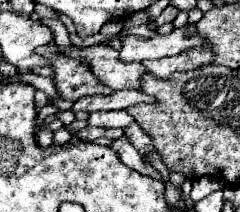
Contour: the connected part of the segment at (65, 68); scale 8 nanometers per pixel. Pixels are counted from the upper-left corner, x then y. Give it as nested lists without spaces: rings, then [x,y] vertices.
[[[48,54],[46,60],[50,62],[50,68],[54,70],[52,82],[56,86],[56,90],[60,92],[60,96],[64,100],[78,100],[82,96],[94,96],[94,94],[110,94],[112,90],[102,86],[96,76],[92,76],[92,72],[88,70],[86,64],[66,58],[66,56],[58,56],[58,54]]]

